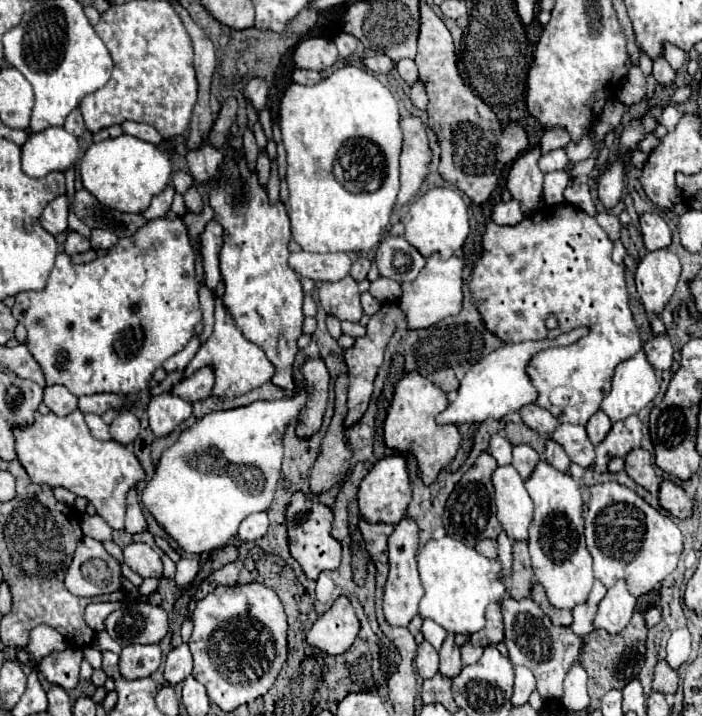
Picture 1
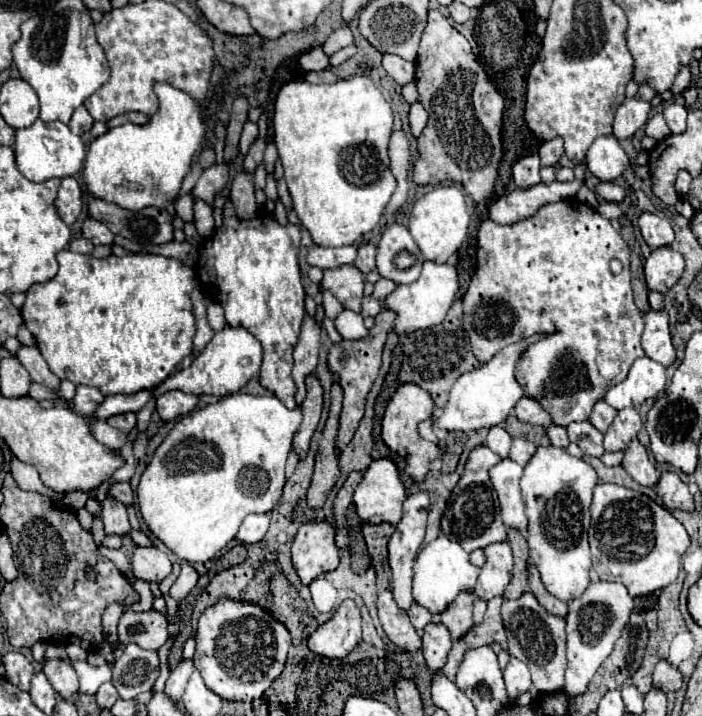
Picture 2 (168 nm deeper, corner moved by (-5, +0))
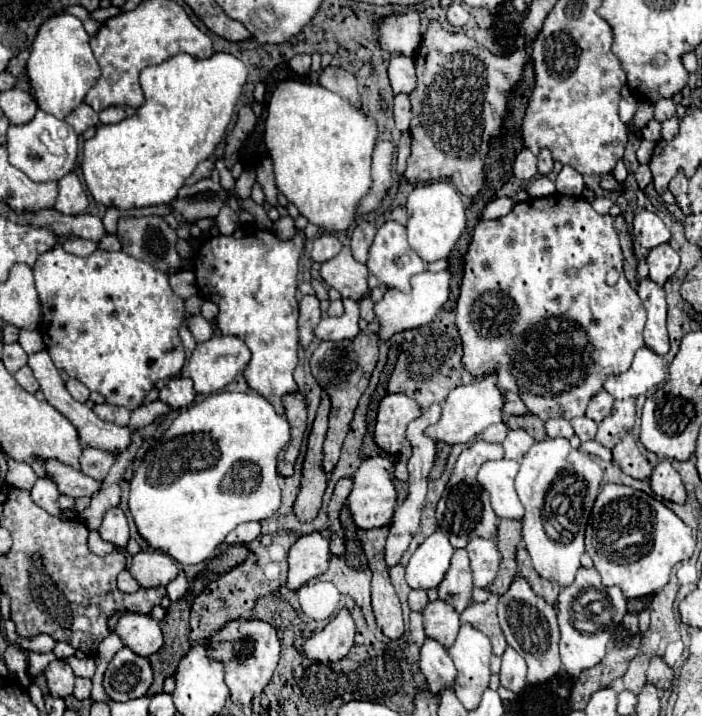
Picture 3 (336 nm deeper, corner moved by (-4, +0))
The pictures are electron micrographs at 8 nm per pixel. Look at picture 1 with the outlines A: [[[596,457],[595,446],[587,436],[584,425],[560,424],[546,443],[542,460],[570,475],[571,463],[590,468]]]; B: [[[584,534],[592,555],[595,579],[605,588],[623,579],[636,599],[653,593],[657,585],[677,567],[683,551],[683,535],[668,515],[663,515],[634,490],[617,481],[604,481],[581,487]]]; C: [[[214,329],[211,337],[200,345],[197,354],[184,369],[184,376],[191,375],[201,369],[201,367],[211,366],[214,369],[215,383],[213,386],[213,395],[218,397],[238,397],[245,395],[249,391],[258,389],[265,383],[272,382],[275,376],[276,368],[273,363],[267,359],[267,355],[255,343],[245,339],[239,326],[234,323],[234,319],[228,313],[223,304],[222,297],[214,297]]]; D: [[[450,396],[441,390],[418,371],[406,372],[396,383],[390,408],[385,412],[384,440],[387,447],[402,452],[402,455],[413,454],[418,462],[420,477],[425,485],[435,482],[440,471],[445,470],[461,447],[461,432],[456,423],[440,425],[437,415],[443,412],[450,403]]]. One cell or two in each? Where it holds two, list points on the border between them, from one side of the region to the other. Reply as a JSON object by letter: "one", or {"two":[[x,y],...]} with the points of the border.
{"A":{"two":[[549,437],[562,448],[571,462]]},"B":"one","C":"one","D":"one"}

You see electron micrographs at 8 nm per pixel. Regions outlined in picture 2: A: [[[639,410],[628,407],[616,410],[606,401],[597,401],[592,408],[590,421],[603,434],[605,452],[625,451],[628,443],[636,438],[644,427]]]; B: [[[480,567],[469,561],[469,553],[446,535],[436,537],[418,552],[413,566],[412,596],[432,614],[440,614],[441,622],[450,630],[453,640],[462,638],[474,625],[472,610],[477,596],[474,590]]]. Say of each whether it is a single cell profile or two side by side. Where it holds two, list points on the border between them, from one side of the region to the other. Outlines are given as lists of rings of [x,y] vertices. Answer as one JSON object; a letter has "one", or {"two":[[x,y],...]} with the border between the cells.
{"A":{"two":[[617,410],[607,429],[602,433]]},"B":{"two":[[472,590],[462,590],[440,614]]}}

